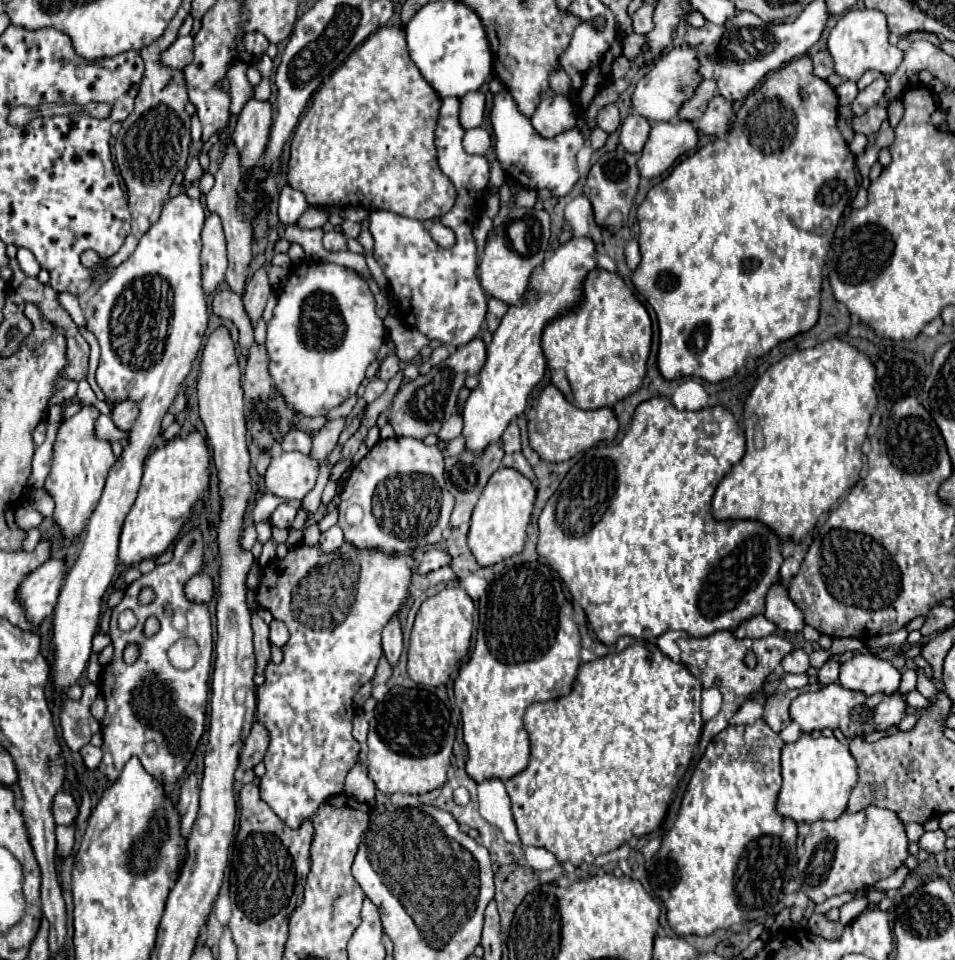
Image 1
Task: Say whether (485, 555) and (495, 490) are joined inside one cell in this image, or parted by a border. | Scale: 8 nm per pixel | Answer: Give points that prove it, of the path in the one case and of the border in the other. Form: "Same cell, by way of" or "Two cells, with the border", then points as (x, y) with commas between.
Same cell, by way of (490, 522)

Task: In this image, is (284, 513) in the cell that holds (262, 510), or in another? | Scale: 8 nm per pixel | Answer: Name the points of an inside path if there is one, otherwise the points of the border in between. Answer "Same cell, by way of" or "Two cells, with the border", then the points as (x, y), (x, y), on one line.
Two cells, with the border (270, 519), (270, 517), (273, 515), (273, 512), (275, 511), (275, 508), (277, 508), (279, 504), (282, 504), (283, 502), (288, 503)

